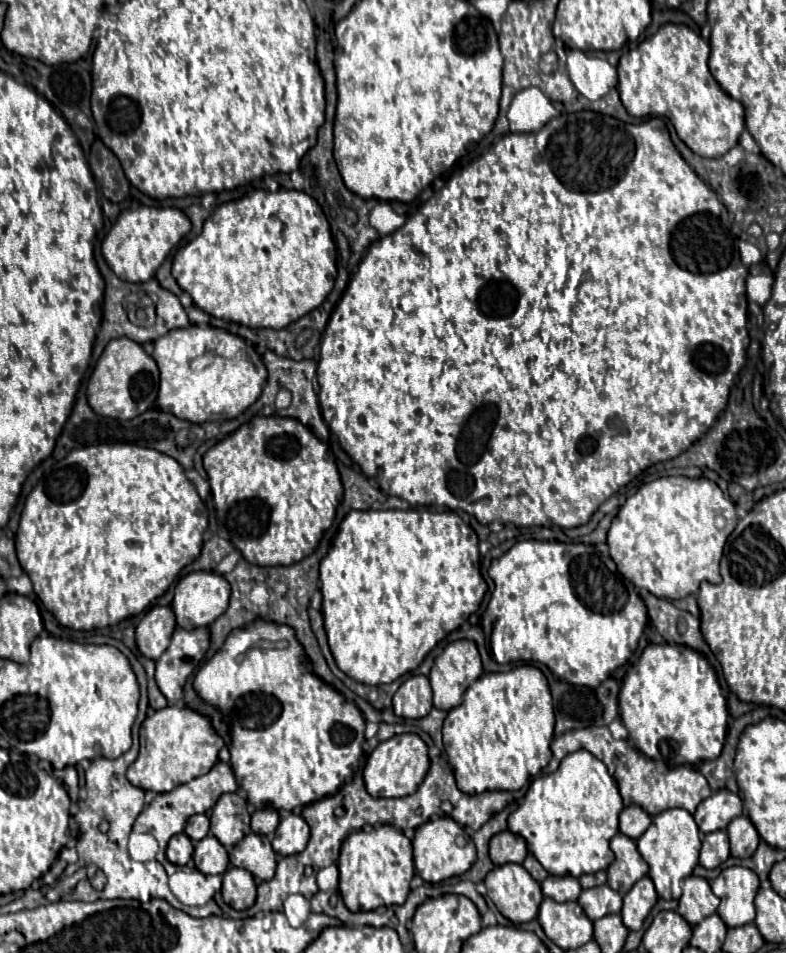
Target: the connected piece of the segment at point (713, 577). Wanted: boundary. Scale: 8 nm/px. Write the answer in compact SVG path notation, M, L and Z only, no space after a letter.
M661 477L625 501L611 523L607 545L619 573L635 587L675 601L697 593L701 581L721 583L719 559L735 525L735 503L713 481Z

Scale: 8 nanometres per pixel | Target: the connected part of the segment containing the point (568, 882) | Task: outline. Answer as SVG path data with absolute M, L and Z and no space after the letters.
M549 875L543 883L541 883L543 895L551 897L557 903L565 903L565 901L577 901L579 893L581 893L581 885L575 877L553 877Z

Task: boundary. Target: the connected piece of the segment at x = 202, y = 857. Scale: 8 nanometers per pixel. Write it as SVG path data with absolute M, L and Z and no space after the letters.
M207 835L205 839L195 843L193 861L195 867L205 875L221 875L229 867L229 857L225 847L213 835Z

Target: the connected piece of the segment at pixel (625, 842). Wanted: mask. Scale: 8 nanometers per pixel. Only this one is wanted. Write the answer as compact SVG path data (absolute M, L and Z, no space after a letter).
M621 833L611 839L611 851L615 853L615 863L607 869L607 885L625 895L641 877L647 875L649 867L645 867L645 861L637 855L635 841Z

